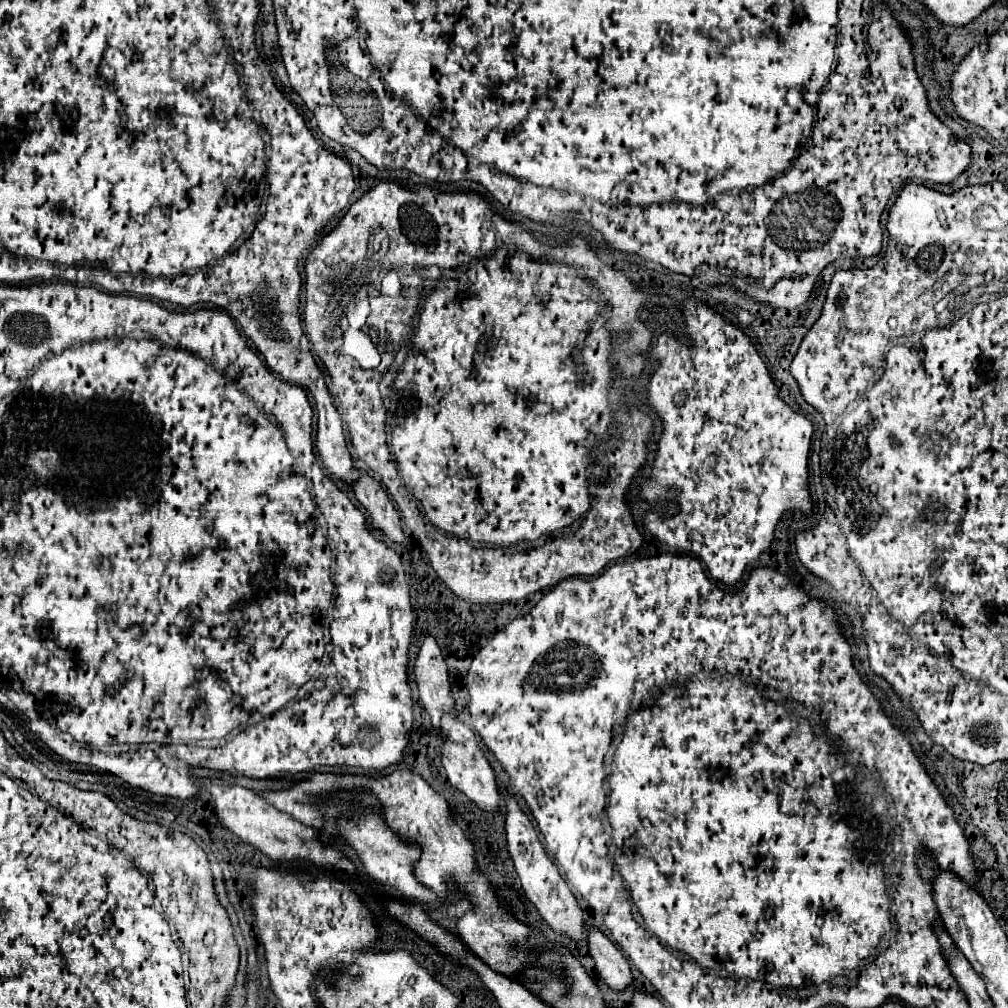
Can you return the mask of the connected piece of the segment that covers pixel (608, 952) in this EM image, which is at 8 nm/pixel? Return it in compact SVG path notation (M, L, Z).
M590 928L588 930L588 944L590 954L596 960L598 976L616 992L626 990L632 982L632 970L628 966L628 960L622 956L622 952L612 944L600 930Z

